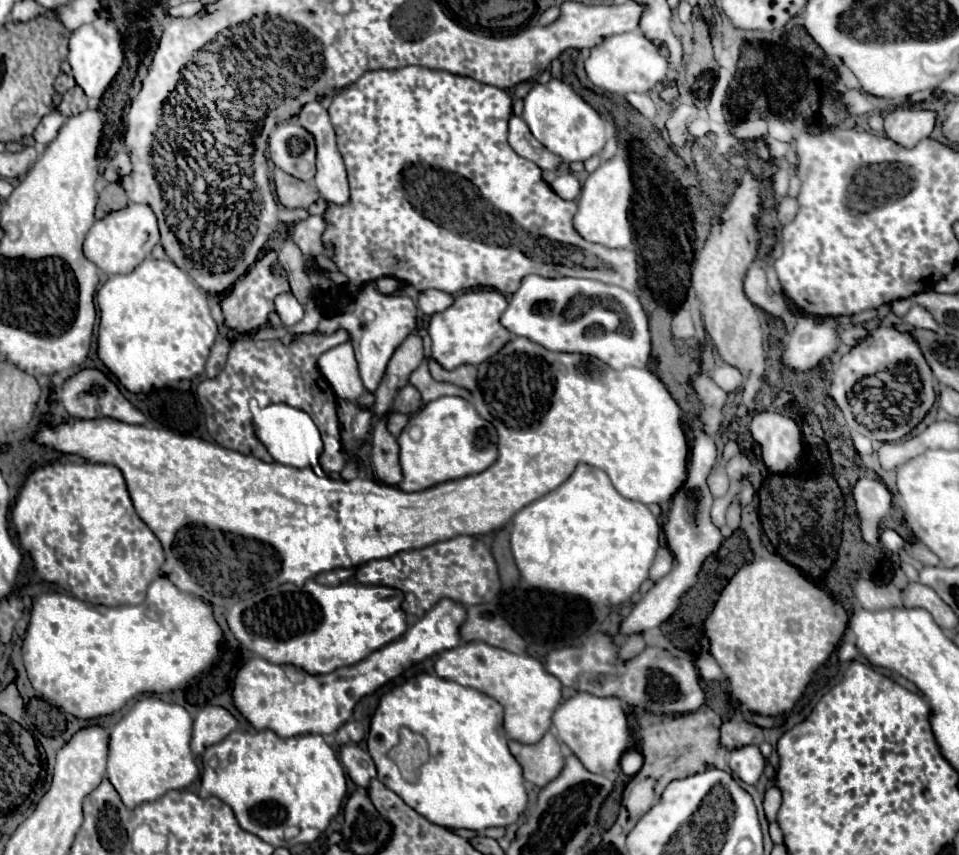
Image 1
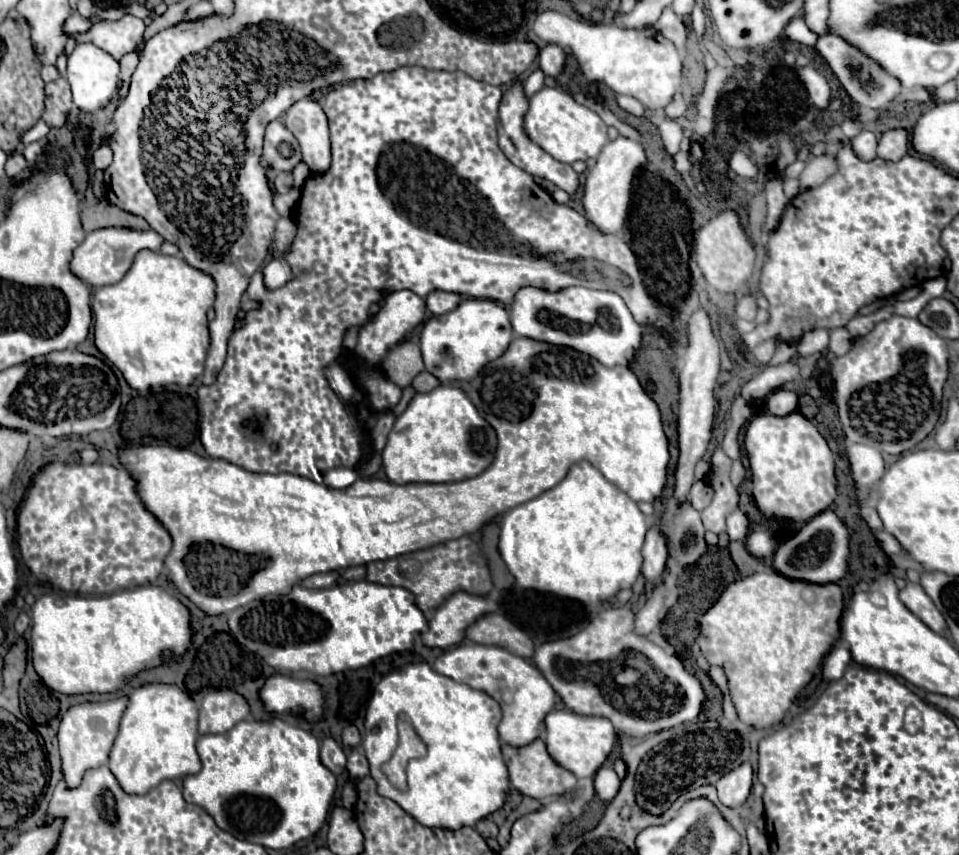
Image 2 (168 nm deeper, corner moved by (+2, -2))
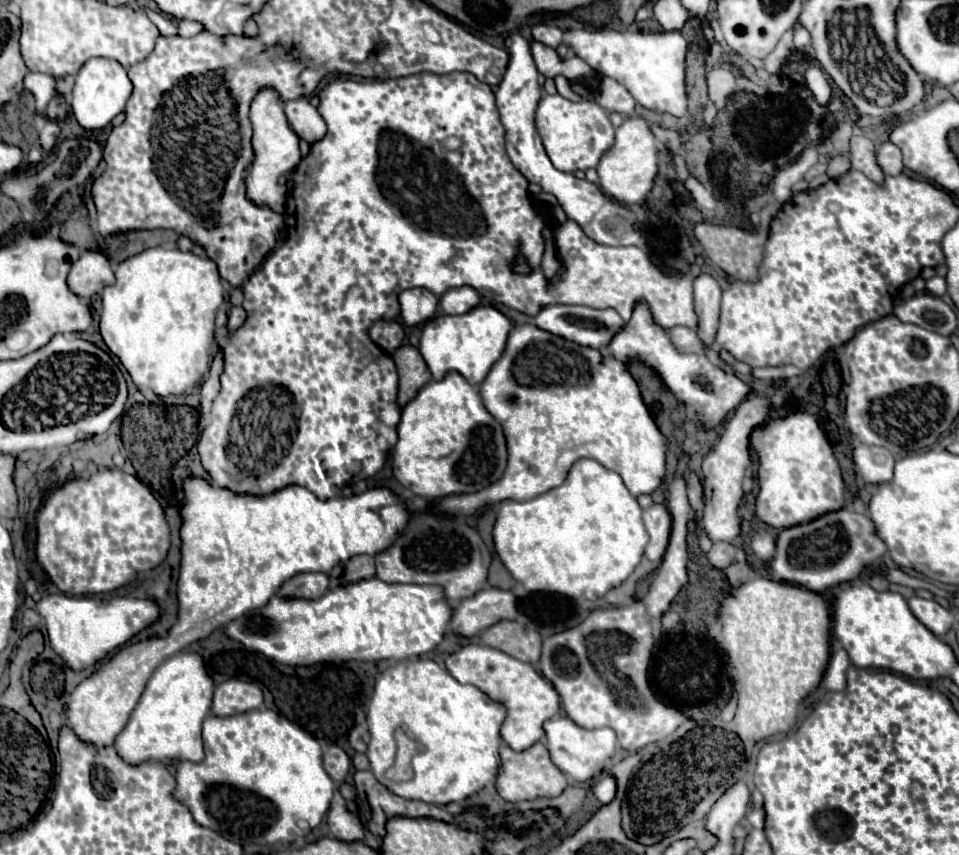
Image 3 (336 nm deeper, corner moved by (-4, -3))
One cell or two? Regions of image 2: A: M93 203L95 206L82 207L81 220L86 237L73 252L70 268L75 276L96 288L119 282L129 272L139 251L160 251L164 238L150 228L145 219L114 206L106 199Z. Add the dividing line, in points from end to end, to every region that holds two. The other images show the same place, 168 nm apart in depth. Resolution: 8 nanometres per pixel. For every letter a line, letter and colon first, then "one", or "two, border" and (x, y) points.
A: two, border (149, 227), (138, 229), (108, 226), (92, 229), (86, 233)

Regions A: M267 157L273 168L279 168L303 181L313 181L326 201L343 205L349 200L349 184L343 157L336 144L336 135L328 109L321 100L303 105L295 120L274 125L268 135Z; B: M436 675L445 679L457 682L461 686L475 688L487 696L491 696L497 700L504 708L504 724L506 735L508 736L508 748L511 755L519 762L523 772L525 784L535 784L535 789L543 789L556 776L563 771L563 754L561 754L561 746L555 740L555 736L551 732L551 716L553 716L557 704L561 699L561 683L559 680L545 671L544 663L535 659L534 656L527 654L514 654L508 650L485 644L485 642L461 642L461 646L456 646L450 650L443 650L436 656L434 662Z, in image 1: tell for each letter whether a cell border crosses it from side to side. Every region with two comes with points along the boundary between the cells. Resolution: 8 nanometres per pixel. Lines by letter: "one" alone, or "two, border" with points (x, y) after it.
A: two, border (295, 119), (314, 140), (315, 173), (312, 180)
B: two, border (547, 732), (534, 743), (523, 743), (515, 739), (508, 739)

